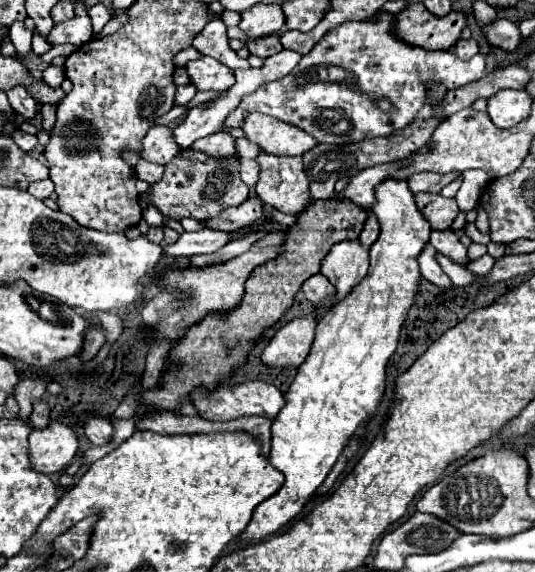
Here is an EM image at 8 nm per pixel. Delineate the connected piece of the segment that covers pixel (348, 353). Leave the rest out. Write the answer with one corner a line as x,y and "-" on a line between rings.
387,177
385,181
381,181
381,183
375,187
375,205
373,205
371,211
373,211
373,213
377,215
377,219
379,219
381,235
379,235
379,239
377,239
377,241
373,243
373,247
371,247
371,265
369,265
369,271
367,271
367,275
355,285
355,289
353,289
343,301
339,301
325,317
321,317
321,321
317,323
319,327
317,327
315,341
313,341
313,345
311,345
309,357
307,357
307,361
299,367
299,373
297,373
293,385
291,385
289,391
285,393
285,401
287,401
287,403
285,403
285,407
279,411
279,415
275,417
273,427
271,427
271,429
273,429
273,439
271,439
271,465
277,467
277,469
285,475
285,483
283,483
283,487
281,487
271,499
263,501
263,503
253,511
253,517
251,517
249,525
247,525
247,529
241,533
241,539
245,539
245,541
261,541
261,539
265,539
265,537
269,537
269,535
275,535
283,525
287,525
287,523
303,509
303,505
305,505
305,503
309,501
309,497
321,487
321,483
325,481
325,477
327,477
329,471
333,469
333,465
335,465
337,457
341,455
341,451
345,449
349,437
357,431
357,427
359,427
361,423
367,423
367,421
375,415
375,409
377,409
377,405
379,405
379,399
381,399
381,395
383,395
383,391
385,391
385,367
387,367
389,357
395,353
395,347
397,347
399,335
401,335
401,327
403,327
403,323
407,321
407,313
409,313
409,309
415,305
415,295
417,295
417,291
419,291
419,279
421,279
421,271
419,271
417,257
419,257
419,253
423,251
423,247
427,245
427,241
429,241
431,225
429,225
429,221
423,217
423,213
419,211
417,203
415,203
415,199
413,199
413,193
409,191
407,179

